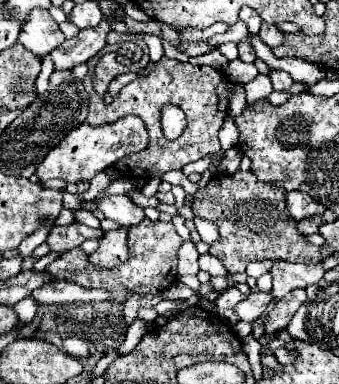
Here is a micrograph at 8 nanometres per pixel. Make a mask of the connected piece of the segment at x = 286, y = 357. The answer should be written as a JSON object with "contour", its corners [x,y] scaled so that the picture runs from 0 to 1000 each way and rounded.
{"contour":[[[826,904],[826,909],[814,909],[808,924],[814,924],[820,945],[844,945],[844,951],[885,940],[885,930],[873,930],[873,909],[850,909],[850,904]]]}

